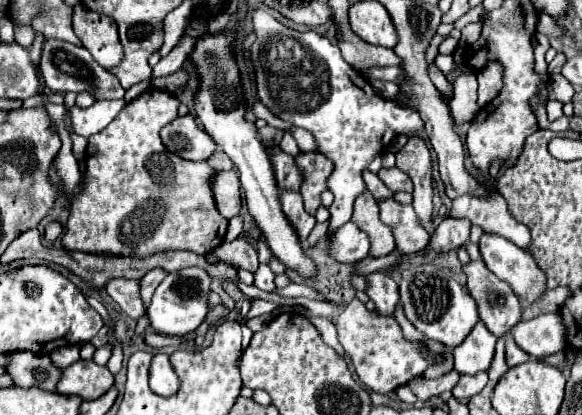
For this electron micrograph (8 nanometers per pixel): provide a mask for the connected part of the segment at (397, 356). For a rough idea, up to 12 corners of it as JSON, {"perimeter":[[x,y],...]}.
{"perimeter":[[357,298],[339,314],[339,342],[359,380],[389,394],[433,362],[397,320]]}

